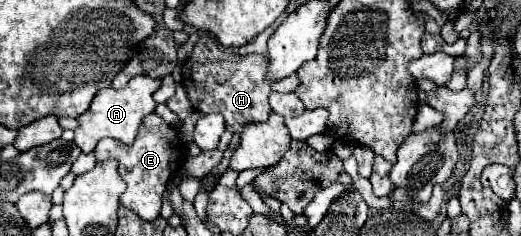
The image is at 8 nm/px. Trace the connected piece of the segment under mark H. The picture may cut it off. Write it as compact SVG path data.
M204 36L192 56L182 66L182 72L186 72L186 92L192 102L192 106L198 112L210 114L222 114L226 120L226 128L232 132L242 132L246 122L266 122L270 116L270 104L268 96L276 90L280 92L294 92L298 88L298 74L284 78L282 82L266 82L266 66L268 56L250 54L250 56L232 56L224 54L222 60L212 60L212 48L216 48L216 40L210 36Z

